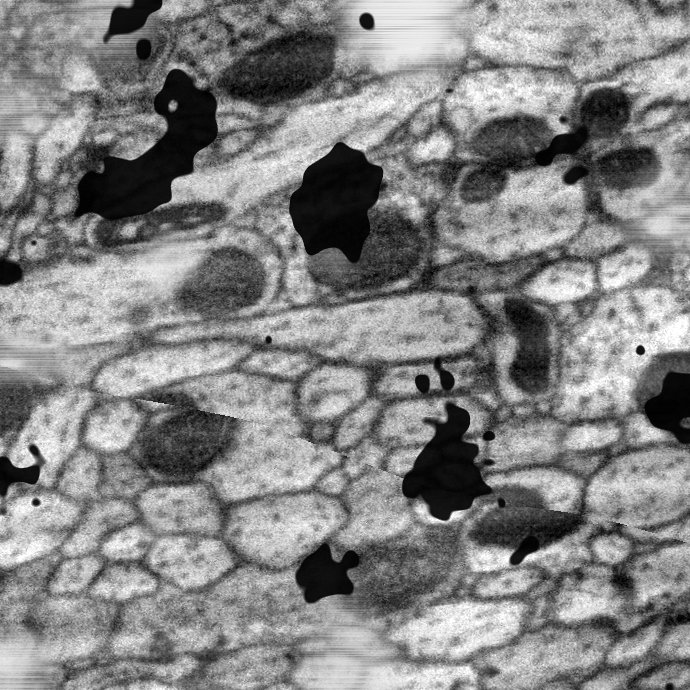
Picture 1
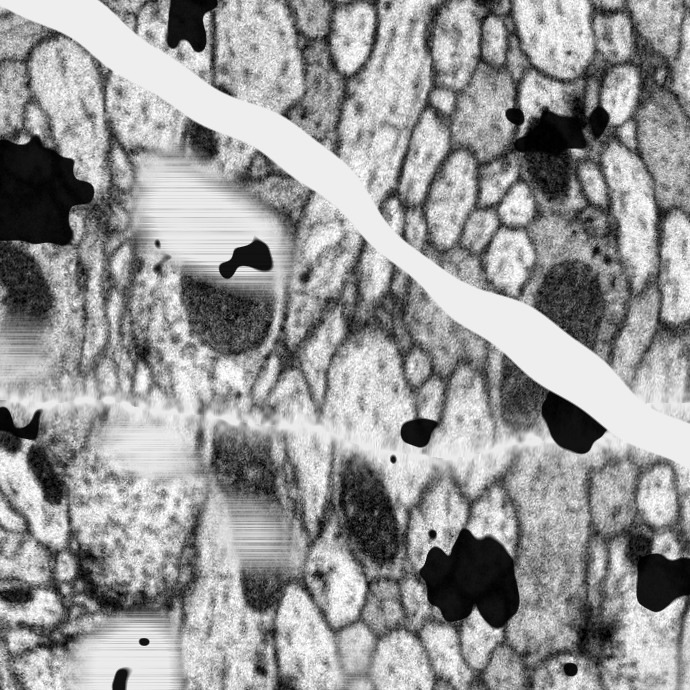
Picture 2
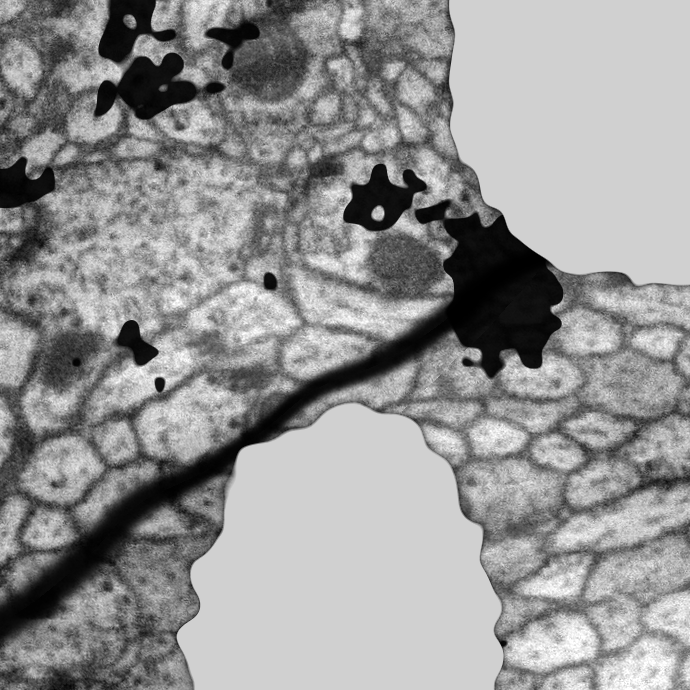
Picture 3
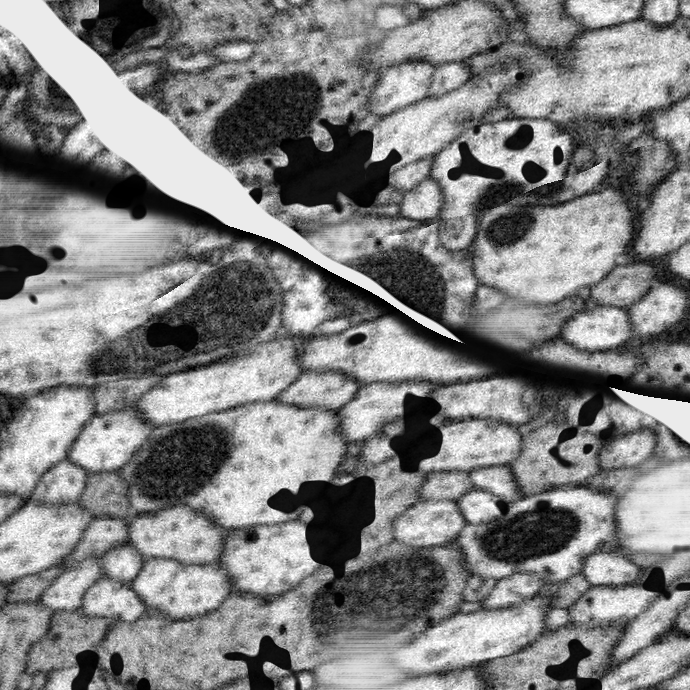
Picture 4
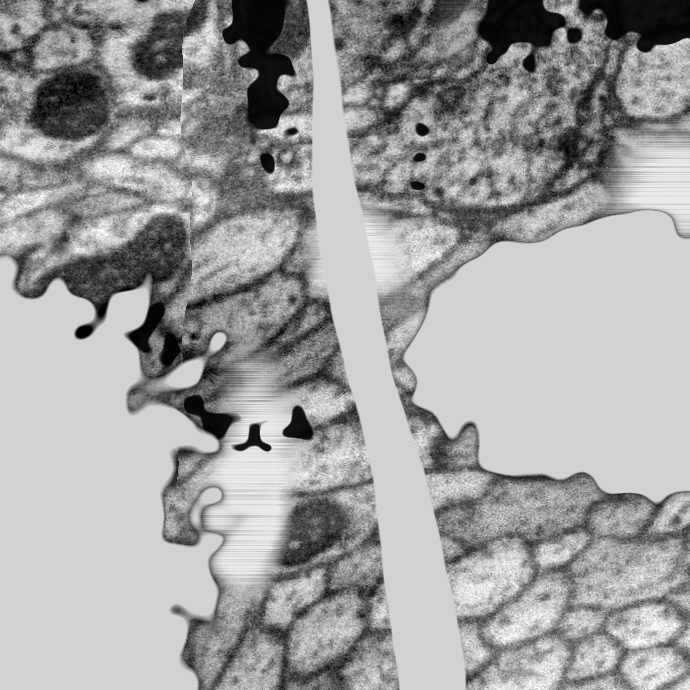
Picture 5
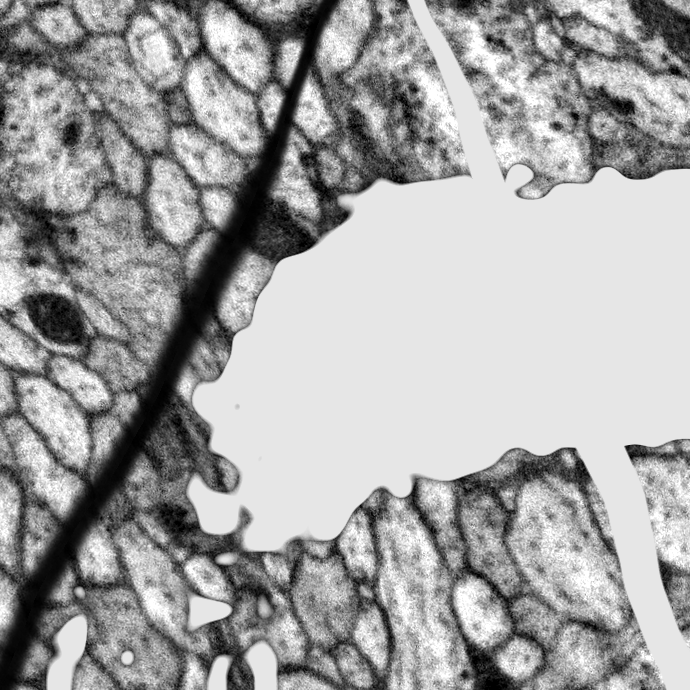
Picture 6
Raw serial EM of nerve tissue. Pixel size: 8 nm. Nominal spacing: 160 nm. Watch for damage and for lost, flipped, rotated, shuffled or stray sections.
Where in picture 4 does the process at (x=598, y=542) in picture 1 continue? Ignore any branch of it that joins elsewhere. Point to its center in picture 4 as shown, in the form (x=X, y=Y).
(x=603, y=569)

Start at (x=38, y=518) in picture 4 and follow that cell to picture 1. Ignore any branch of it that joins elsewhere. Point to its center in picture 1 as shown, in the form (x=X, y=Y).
(x=35, y=524)

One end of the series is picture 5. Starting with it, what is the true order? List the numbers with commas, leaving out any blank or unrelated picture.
5, 3, 6, 2, 4, 1

